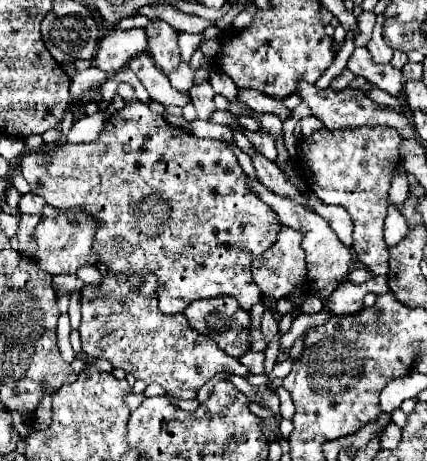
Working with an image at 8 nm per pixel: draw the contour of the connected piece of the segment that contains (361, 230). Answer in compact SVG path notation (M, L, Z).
M363 126L341 130L321 128L299 146L299 174L303 174L307 186L325 202L343 206L353 222L353 248L359 260L375 274L387 276L389 254L383 240L383 222L387 216L387 192L391 178L399 166L399 144L401 136L397 130L385 126Z

